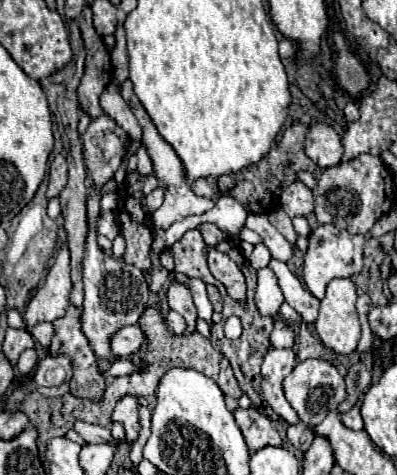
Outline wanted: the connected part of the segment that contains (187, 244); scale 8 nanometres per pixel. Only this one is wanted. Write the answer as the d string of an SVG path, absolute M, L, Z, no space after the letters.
M199 230L185 232L183 238L173 246L173 252L175 252L175 272L181 272L189 278L199 278L205 284L213 284L225 296L225 288L213 278L213 274L207 268L209 248Z

